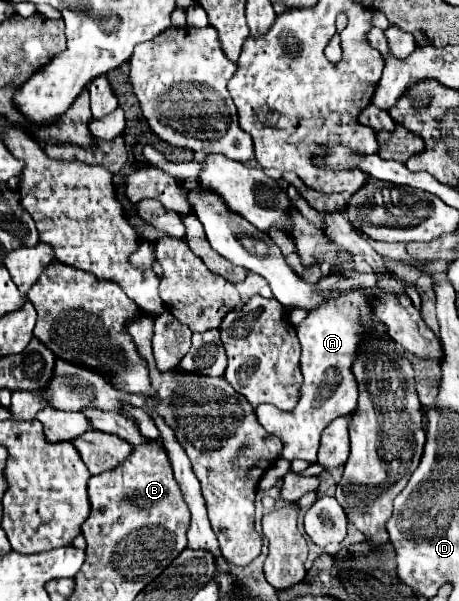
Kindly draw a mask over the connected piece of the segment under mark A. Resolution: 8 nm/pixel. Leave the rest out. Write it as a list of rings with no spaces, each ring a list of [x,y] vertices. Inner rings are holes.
[[[195,189],[191,191],[189,201],[193,205],[193,213],[205,227],[211,247],[219,255],[229,259],[233,265],[241,265],[247,271],[263,275],[273,291],[273,297],[283,307],[299,307],[307,311],[305,321],[297,327],[297,337],[301,343],[301,373],[305,377],[297,407],[285,413],[277,407],[259,405],[255,413],[259,423],[271,435],[277,435],[283,441],[283,459],[305,459],[309,463],[315,463],[321,431],[333,419],[353,413],[357,409],[359,391],[357,379],[353,377],[353,361],[357,361],[365,337],[387,337],[385,325],[373,319],[373,305],[377,303],[377,299],[365,289],[343,291],[339,295],[323,297],[317,289],[319,283],[311,283],[297,275],[287,265],[281,249],[273,243],[273,239],[267,233],[253,229],[253,225],[249,225],[249,221],[245,221],[237,213],[231,213],[217,195]]]

